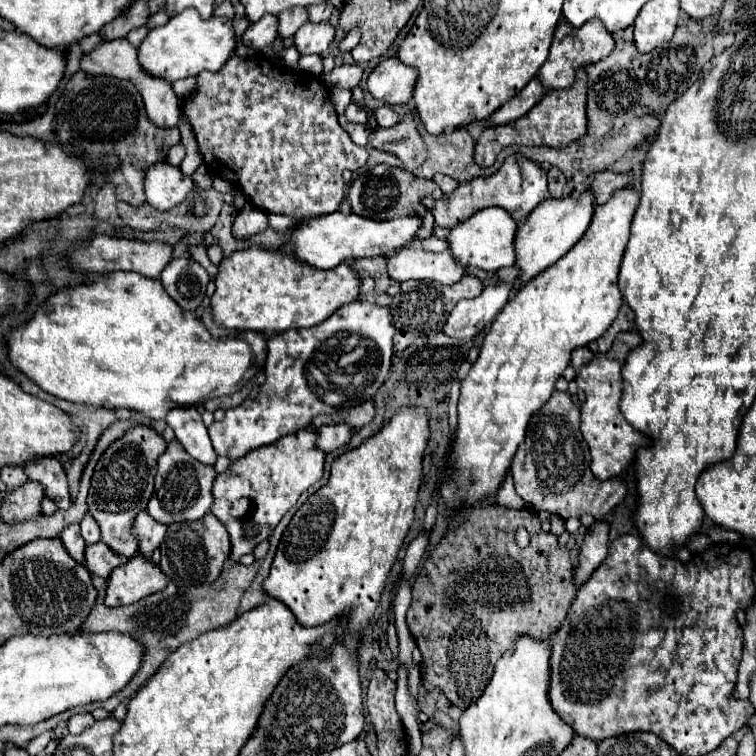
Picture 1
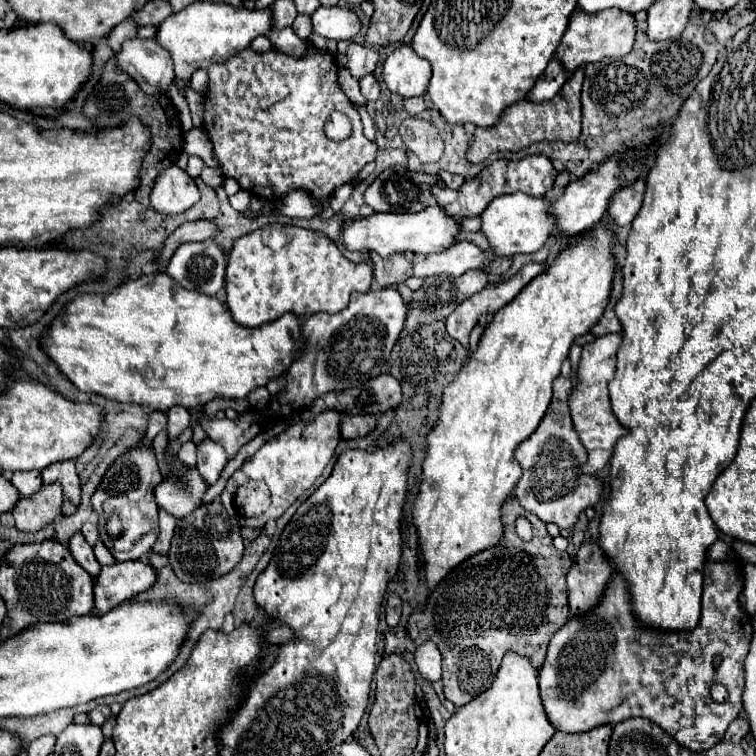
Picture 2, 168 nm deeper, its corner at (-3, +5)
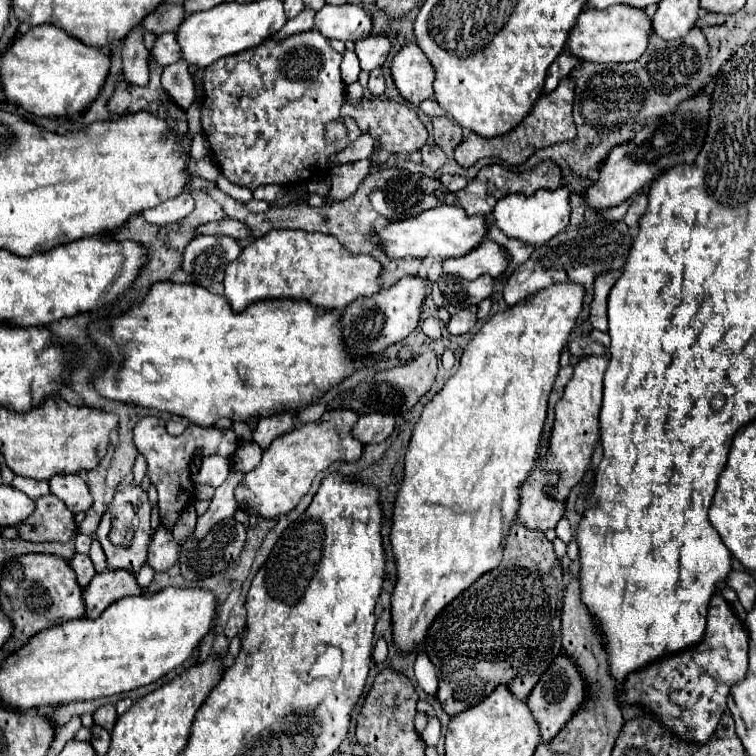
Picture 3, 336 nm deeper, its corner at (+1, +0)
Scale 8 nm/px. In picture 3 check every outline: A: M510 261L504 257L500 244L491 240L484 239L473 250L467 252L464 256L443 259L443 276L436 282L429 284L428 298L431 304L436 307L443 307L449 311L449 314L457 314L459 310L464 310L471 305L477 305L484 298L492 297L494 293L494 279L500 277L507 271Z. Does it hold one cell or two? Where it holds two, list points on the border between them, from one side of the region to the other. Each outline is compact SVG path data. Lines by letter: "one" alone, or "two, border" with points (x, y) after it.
A: two, border (445, 274), (457, 275), (465, 279), (473, 279), (478, 275), (488, 274), (494, 278)

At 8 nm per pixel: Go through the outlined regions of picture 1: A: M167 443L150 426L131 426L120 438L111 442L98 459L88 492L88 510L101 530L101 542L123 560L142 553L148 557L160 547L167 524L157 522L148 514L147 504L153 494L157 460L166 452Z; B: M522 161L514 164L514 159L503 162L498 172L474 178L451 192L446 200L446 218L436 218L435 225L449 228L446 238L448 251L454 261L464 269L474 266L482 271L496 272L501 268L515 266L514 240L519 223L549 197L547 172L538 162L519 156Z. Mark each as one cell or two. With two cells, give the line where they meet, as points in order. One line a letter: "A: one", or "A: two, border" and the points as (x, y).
A: two, border (144, 510), (132, 522), (132, 534), (137, 539), (139, 552)
B: two, border (519, 222), (505, 209), (498, 206), (488, 206), (475, 211), (450, 229)

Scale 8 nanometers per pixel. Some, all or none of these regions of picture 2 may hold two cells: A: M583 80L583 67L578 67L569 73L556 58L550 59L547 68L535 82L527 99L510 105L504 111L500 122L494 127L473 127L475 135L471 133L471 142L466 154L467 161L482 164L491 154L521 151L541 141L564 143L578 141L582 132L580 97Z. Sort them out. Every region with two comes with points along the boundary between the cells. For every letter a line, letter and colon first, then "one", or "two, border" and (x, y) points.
A: two, border (569, 73), (559, 90), (547, 100), (535, 102), (527, 99)

